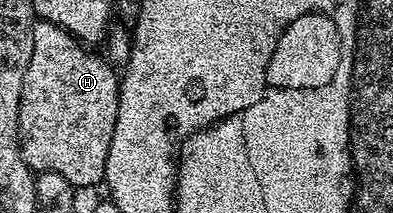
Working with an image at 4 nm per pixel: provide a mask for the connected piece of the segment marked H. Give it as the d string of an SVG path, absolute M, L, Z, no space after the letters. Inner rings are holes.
M38 20L33 26L33 50L31 51L31 63L27 63L27 75L23 75L23 99L19 103L19 135L21 136L21 150L23 159L28 163L34 174L54 173L63 175L67 183L74 185L100 186L105 180L105 168L107 167L107 151L111 147L111 135L115 131L117 120L117 104L119 103L118 74L113 74L113 69L101 57L96 57L96 52L90 51L82 45L76 37L72 37L66 29L60 25L53 25L49 21Z

